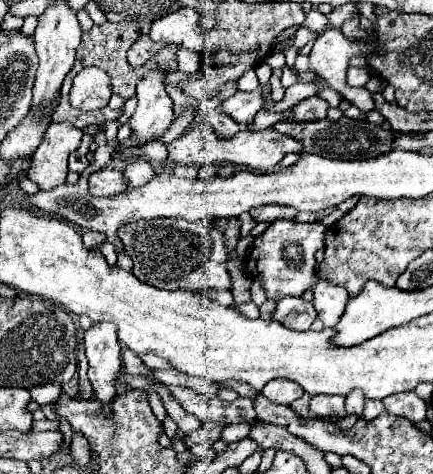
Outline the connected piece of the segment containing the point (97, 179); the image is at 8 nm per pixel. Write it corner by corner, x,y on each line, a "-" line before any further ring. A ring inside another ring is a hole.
100,169
88,177
88,191
96,197
112,197
126,189
126,183
122,179
120,171
112,169

